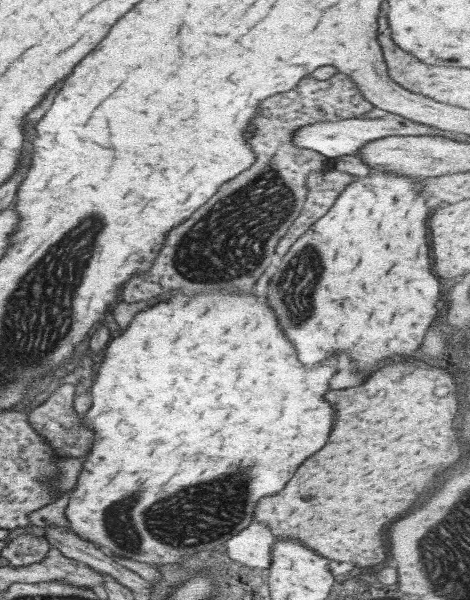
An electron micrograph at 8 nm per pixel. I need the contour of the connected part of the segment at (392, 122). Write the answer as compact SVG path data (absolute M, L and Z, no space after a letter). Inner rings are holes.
M388 115L385 117L379 117L379 118L374 118L374 119L370 119L370 118L344 118L344 119L336 119L334 121L318 121L316 124L312 124L310 126L304 126L304 128L299 128L297 129L297 131L295 131L295 133L293 133L293 135L291 135L293 137L293 144L297 147L297 148L304 148L304 149L309 149L312 150L313 152L316 153L320 153L321 156L326 157L326 159L328 158L335 158L335 157L340 157L341 155L357 155L357 153L359 153L359 149L363 146L366 145L369 141L375 140L375 139L380 139L381 137L386 137L386 136L421 136L421 135L428 135L428 136L442 136L445 138L446 137L446 133L448 133L448 131L443 131L443 132L438 132L438 130L442 129L437 129L435 127L430 127L429 125L422 125L422 124L418 124L416 123L416 121L410 121L410 120L404 120L404 117L400 117L399 115Z

